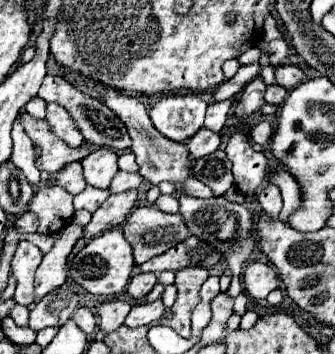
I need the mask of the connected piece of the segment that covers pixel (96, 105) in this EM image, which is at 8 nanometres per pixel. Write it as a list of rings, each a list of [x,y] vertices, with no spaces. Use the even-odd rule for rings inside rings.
[[[47,75],[39,87],[39,93],[37,93],[41,99],[49,101],[49,103],[59,103],[63,105],[69,115],[73,117],[77,129],[81,131],[85,143],[89,145],[97,145],[97,147],[111,147],[115,151],[127,151],[131,147],[131,137],[125,129],[125,125],[119,121],[119,117],[99,99],[93,99],[85,93],[81,93],[75,85],[71,85],[69,81],[65,81],[63,77],[59,75]]]

